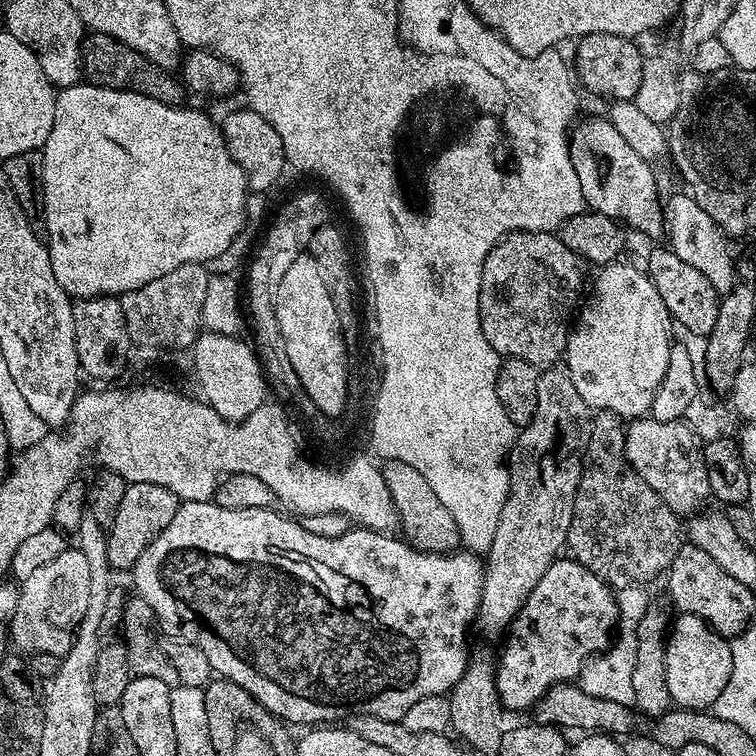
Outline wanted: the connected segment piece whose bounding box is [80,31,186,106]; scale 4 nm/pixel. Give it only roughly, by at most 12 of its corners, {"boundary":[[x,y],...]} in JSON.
{"boundary":[[89,31],[80,45],[87,83],[180,106],[171,71]]}

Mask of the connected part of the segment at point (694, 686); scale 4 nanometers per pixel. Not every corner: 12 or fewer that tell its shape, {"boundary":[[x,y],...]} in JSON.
{"boundary":[[702,618],[671,621],[666,686],[677,708],[708,710],[731,646]]}

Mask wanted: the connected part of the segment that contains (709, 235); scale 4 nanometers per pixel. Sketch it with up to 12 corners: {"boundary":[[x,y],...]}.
{"boundary":[[692,195],[663,201],[667,247],[726,293],[729,237]]}

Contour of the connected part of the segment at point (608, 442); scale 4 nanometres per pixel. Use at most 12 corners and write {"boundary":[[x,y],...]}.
{"boundary":[[592,417],[566,545],[613,590],[651,585],[682,520]]}

